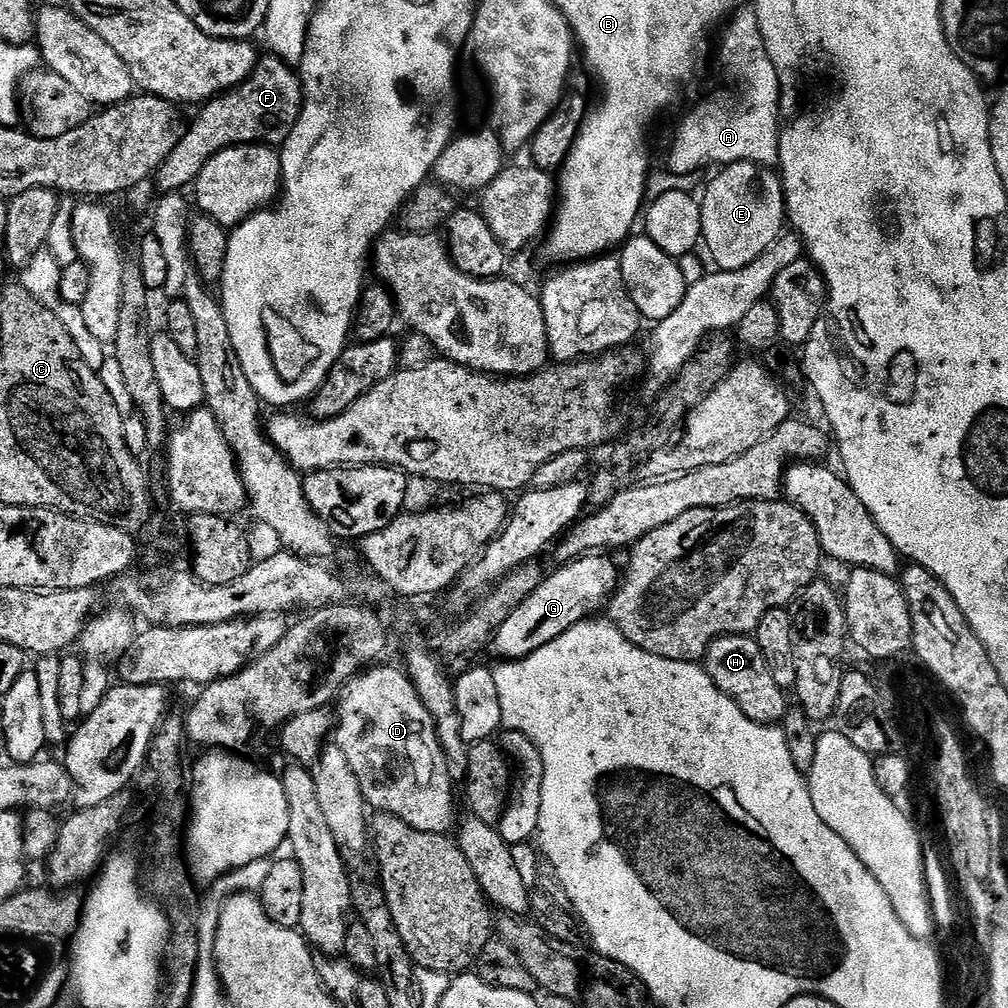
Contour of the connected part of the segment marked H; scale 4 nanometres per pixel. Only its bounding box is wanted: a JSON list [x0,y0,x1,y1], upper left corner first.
[702,635,784,725]

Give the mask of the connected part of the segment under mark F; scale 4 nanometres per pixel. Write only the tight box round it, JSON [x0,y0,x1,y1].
[154,54,304,193]

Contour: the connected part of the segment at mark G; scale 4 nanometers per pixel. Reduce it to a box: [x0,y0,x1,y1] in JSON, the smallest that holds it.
[490,554,618,661]

